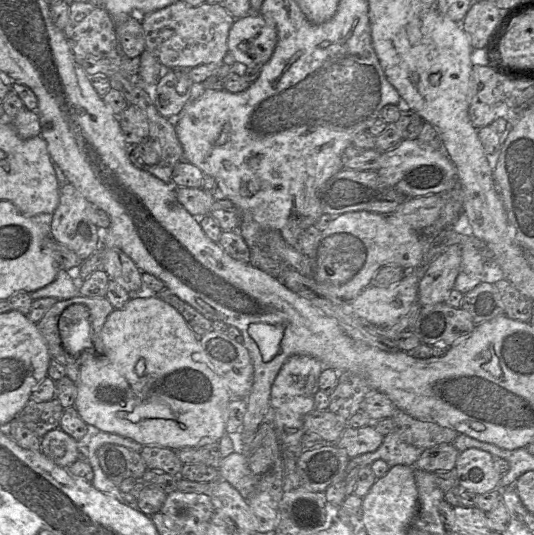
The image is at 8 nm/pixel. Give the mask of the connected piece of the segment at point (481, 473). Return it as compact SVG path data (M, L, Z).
M478 448L459 452L454 472L458 484L476 495L496 490L500 485L501 475L495 468L495 457Z

